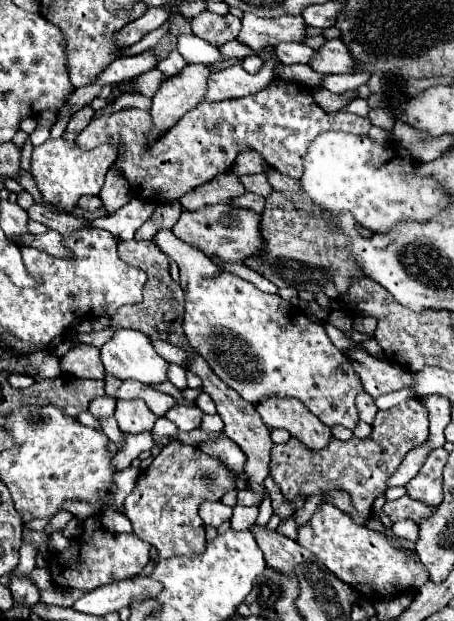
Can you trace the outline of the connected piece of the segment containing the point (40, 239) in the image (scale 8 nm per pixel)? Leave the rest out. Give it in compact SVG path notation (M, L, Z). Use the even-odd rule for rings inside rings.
M49 230L43 236L27 234L27 236L23 236L23 244L33 246L37 250L43 250L43 252L47 252L51 256L57 256L57 258L73 258L73 252L63 244L63 236L55 230Z

